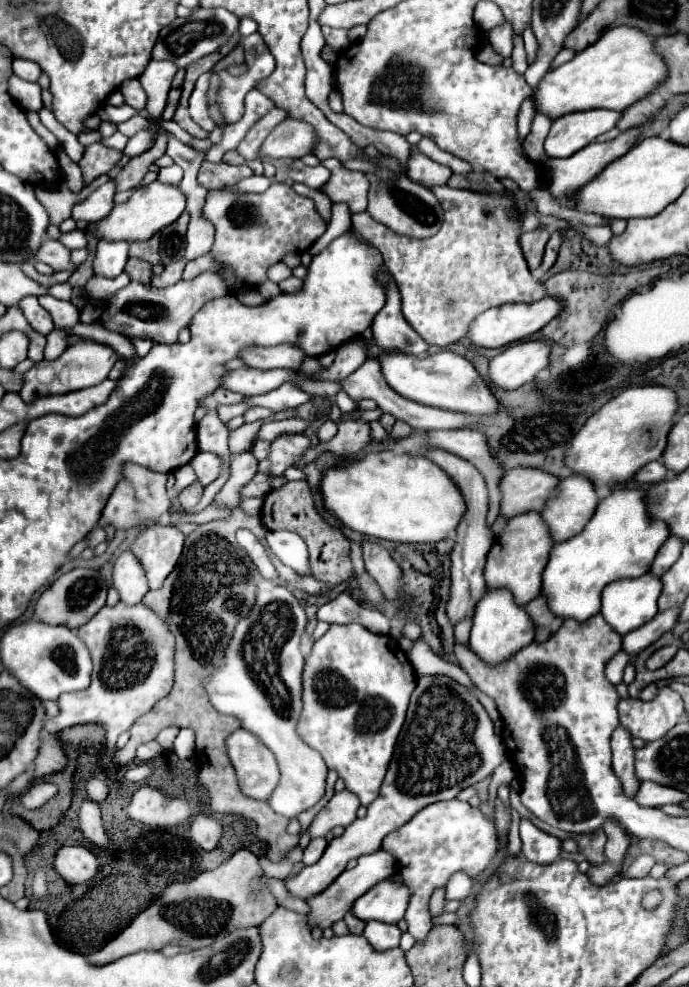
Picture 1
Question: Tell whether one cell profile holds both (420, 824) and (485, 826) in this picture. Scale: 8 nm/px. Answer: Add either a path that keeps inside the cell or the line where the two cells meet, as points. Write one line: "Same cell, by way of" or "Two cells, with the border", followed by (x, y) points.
Same cell, by way of (453, 824)

